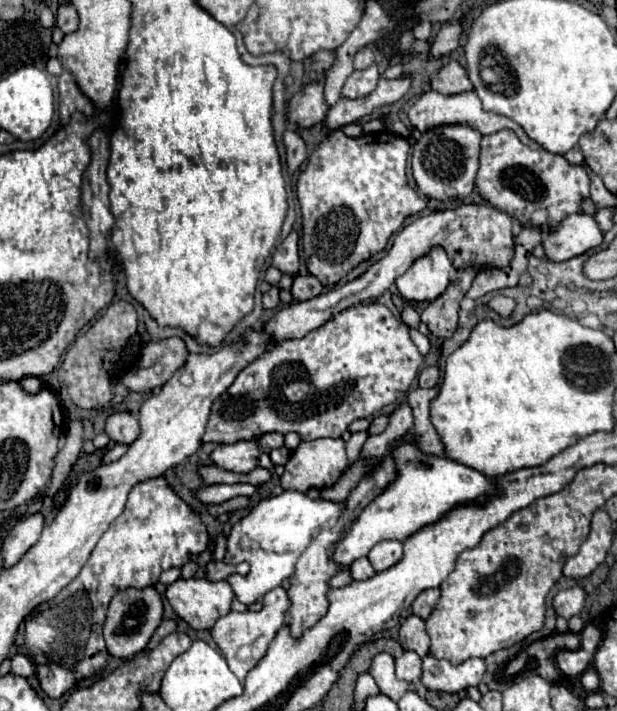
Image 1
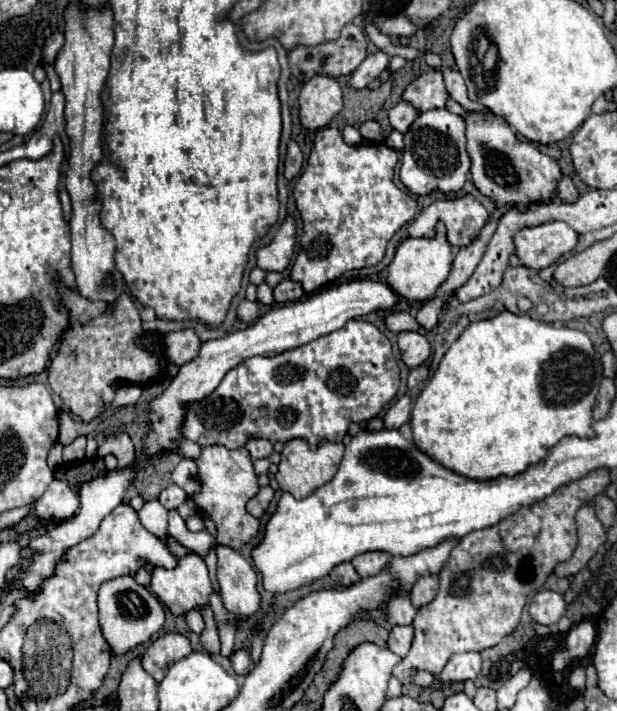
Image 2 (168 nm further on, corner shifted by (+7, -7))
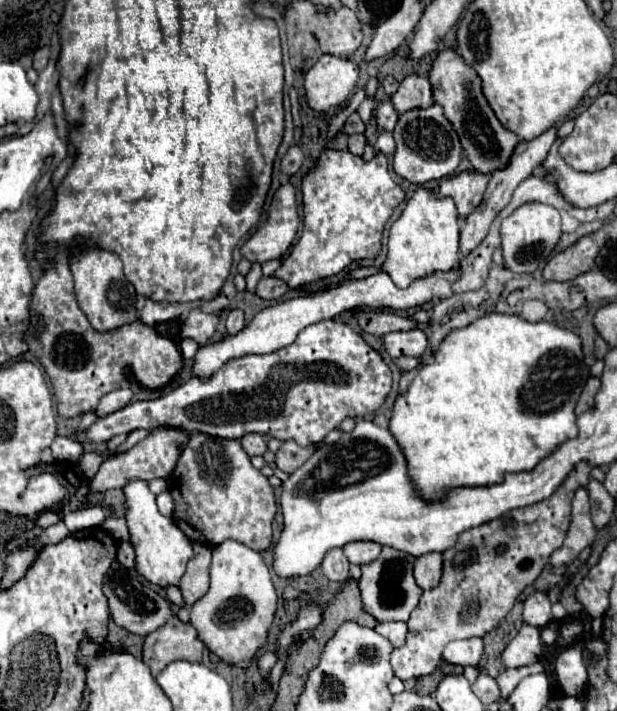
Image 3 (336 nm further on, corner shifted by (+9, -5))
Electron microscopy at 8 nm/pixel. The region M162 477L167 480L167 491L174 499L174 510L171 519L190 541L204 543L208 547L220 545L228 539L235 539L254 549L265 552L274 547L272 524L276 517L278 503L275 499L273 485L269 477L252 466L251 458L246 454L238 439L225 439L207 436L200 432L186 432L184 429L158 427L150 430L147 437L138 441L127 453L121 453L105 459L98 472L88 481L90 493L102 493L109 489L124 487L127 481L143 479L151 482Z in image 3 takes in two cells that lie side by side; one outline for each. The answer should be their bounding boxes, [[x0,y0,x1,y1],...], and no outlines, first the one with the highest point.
[[88,427,191,494],[167,432,278,552]]

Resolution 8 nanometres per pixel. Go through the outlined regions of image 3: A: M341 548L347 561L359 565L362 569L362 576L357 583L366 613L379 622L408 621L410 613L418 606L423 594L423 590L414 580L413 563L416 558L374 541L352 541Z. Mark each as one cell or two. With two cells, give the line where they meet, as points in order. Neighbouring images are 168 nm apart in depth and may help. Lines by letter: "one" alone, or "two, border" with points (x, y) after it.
A: two, border (382, 546), (379, 554), (373, 560), (360, 566)

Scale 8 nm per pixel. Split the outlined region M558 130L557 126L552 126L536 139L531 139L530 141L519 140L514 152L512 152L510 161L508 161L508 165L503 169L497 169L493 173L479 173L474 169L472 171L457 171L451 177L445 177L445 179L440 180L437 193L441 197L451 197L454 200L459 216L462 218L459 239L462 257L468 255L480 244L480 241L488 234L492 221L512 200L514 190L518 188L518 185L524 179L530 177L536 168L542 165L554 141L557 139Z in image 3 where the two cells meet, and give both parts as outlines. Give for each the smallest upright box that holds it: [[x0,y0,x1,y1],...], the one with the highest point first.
[[459,126,558,257],[437,169,491,219]]

